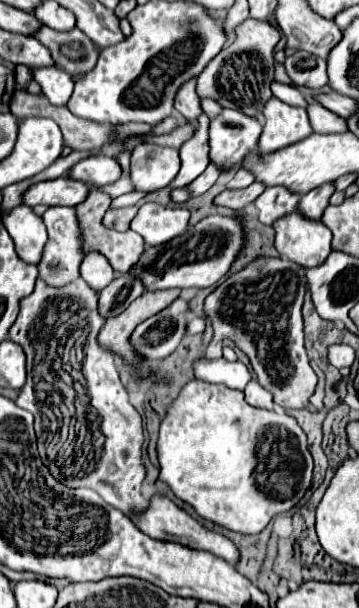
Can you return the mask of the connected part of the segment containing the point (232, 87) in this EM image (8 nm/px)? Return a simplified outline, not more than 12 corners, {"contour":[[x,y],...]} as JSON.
{"contour":[[264,20],[236,40],[198,76],[200,98],[262,122],[272,96],[274,46]]}

